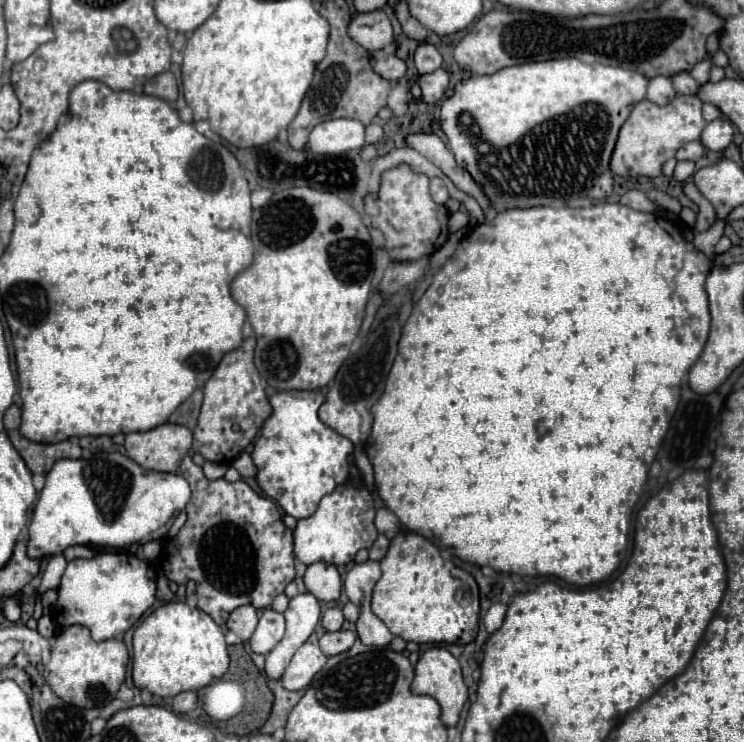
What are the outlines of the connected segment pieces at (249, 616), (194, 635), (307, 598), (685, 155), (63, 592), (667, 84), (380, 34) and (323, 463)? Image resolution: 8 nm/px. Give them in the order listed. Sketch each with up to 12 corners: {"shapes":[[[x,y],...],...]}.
{"shapes":[[[250,604],[236,608],[226,622],[244,642],[250,640],[258,612]],[[168,602],[132,638],[132,680],[156,696],[228,670],[224,630]],[[298,594],[286,634],[266,656],[266,676],[280,680],[294,652],[320,622],[320,602]],[[690,142],[676,152],[678,160],[698,160],[706,148],[702,142]],[[126,552],[68,562],[54,620],[96,642],[156,600],[156,571]],[[656,76],[650,80],[650,102],[664,106],[676,92],[670,78]],[[384,10],[360,12],[348,36],[368,52],[394,42]],[[286,390],[254,444],[262,492],[296,520],[346,480],[354,446],[322,392]]]}

